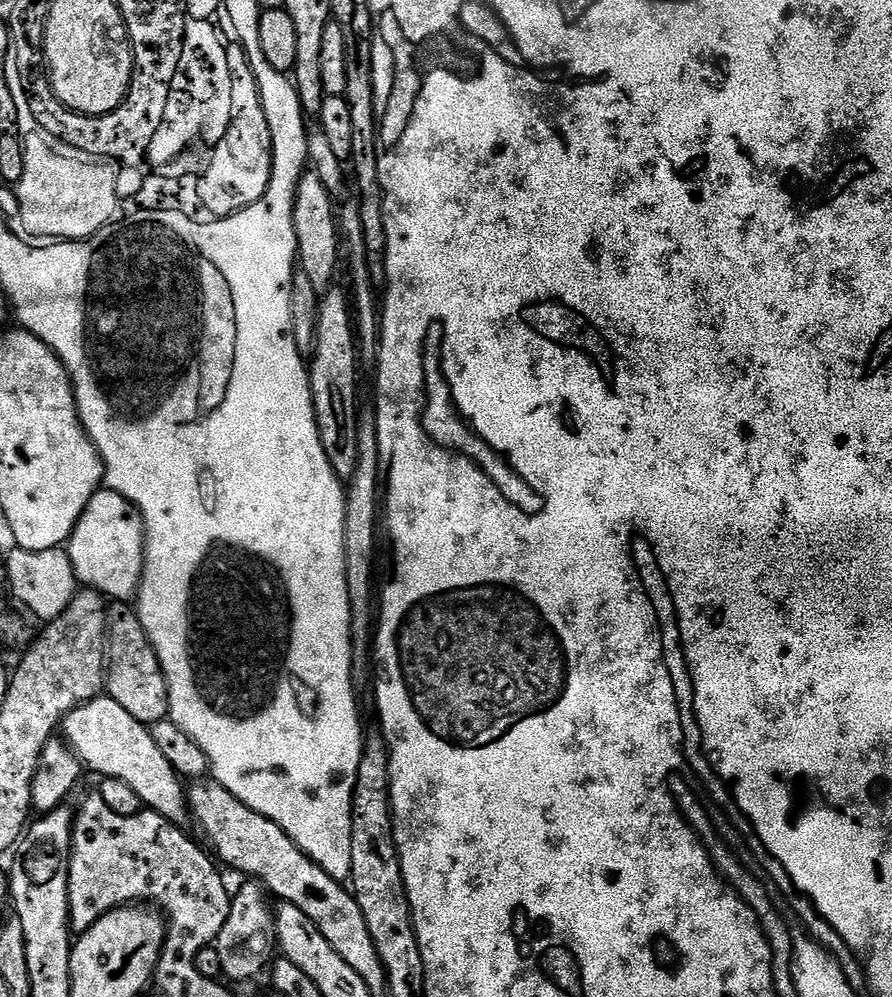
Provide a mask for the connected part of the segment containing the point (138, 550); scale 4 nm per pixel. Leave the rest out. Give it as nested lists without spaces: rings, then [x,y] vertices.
[[[111,490],[95,492],[78,518],[66,551],[76,571],[76,579],[85,589],[98,592],[112,602],[131,601],[140,591],[140,575],[144,573],[144,519],[130,501],[122,498],[122,494]]]

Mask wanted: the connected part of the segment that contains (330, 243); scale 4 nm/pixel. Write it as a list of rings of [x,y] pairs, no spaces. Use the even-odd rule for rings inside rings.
[[[314,170],[305,171],[296,183],[296,201],[292,207],[292,221],[296,235],[298,268],[310,278],[310,283],[318,290],[333,287],[336,263],[342,260],[342,242],[338,233],[338,212],[334,207],[334,197],[326,190],[322,178]]]

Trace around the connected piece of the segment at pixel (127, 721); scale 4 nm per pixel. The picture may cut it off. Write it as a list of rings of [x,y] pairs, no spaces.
[[[101,694],[78,706],[64,717],[62,736],[87,771],[89,768],[97,772],[97,777],[118,778],[126,782],[126,786],[138,794],[145,809],[157,812],[172,824],[184,826],[189,823],[188,799],[180,786],[181,777],[156,748],[149,725],[138,722],[138,718],[130,718],[118,702]]]

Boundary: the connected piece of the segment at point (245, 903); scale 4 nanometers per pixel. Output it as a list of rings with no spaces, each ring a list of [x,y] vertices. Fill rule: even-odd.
[[[259,882],[244,883],[248,884],[242,885],[237,892],[235,889],[227,905],[228,913],[225,914],[214,940],[218,959],[222,961],[222,976],[225,981],[254,979],[264,967],[265,971],[273,963],[274,953],[278,948],[274,908],[271,903],[268,905],[269,897],[264,885]]]

